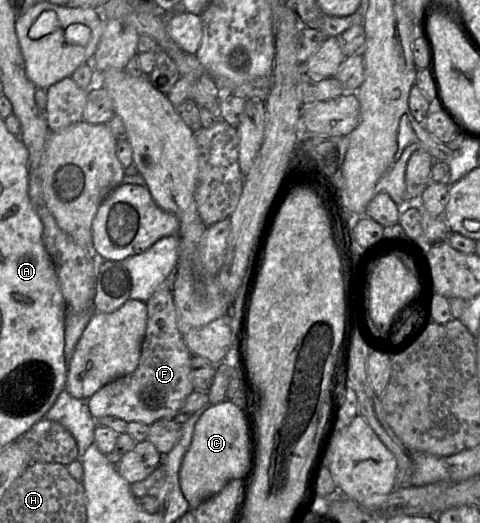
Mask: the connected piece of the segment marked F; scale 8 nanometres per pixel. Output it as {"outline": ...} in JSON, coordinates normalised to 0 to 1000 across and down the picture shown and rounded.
{"outline":[[[354,539],[338,543],[304,576],[304,585],[306,623],[288,700],[277,713],[238,725],[181,765],[196,801],[238,795],[265,809],[283,805],[315,815],[329,803],[358,803],[404,748],[400,677],[371,629]]]}

